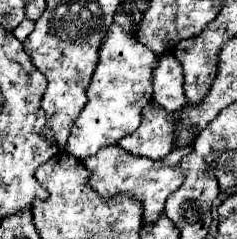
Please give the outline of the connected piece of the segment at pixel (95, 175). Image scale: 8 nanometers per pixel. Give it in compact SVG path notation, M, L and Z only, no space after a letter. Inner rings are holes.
M109 145L107 149L101 149L95 157L87 157L83 163L91 171L89 183L91 183L91 187L95 191L99 191L103 197L113 197L117 193L131 193L143 205L143 217L145 217L145 221L147 223L155 223L159 219L159 215L163 213L167 197L181 187L181 183L183 183L181 159L187 153L191 153L191 151L193 151L193 147L175 149L167 157L159 159L159 161L151 161L151 159L135 157L135 155L123 151L117 145Z

